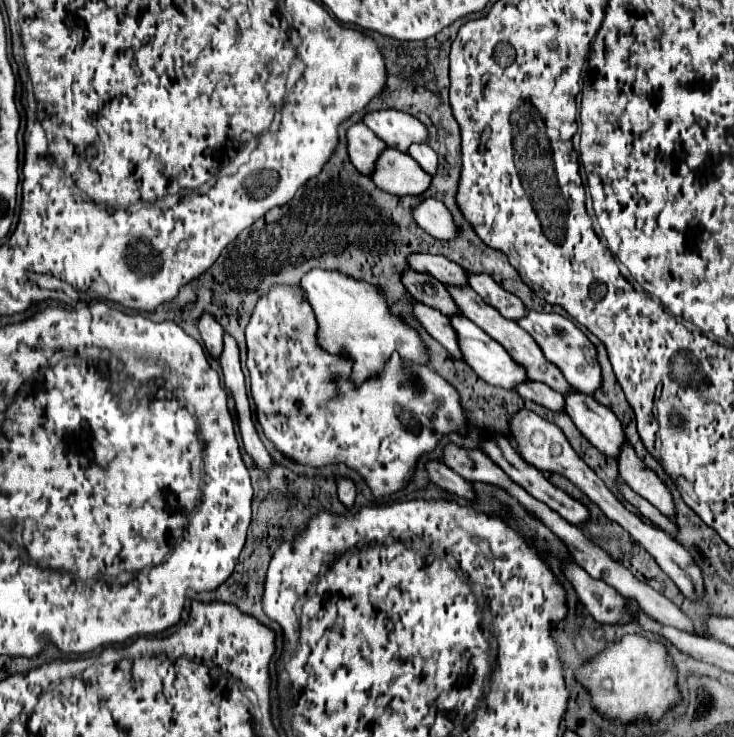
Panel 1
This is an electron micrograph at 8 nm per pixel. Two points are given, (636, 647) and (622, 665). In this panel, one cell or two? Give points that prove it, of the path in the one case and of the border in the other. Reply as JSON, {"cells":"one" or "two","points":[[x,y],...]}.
{"cells":"one","points":[[626,655]]}

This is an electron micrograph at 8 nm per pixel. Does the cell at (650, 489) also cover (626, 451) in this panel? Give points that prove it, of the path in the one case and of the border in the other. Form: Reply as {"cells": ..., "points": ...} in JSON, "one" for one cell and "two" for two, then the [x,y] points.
{"cells":"one","points":[[638,474]]}

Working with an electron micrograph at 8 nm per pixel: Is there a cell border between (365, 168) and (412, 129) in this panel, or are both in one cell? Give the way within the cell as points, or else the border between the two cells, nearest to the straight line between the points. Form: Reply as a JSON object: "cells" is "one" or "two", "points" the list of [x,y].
{"cells":"two","points":[[362,122],[375,135],[377,135],[377,137],[382,142],[385,142],[387,144],[387,147]]}

